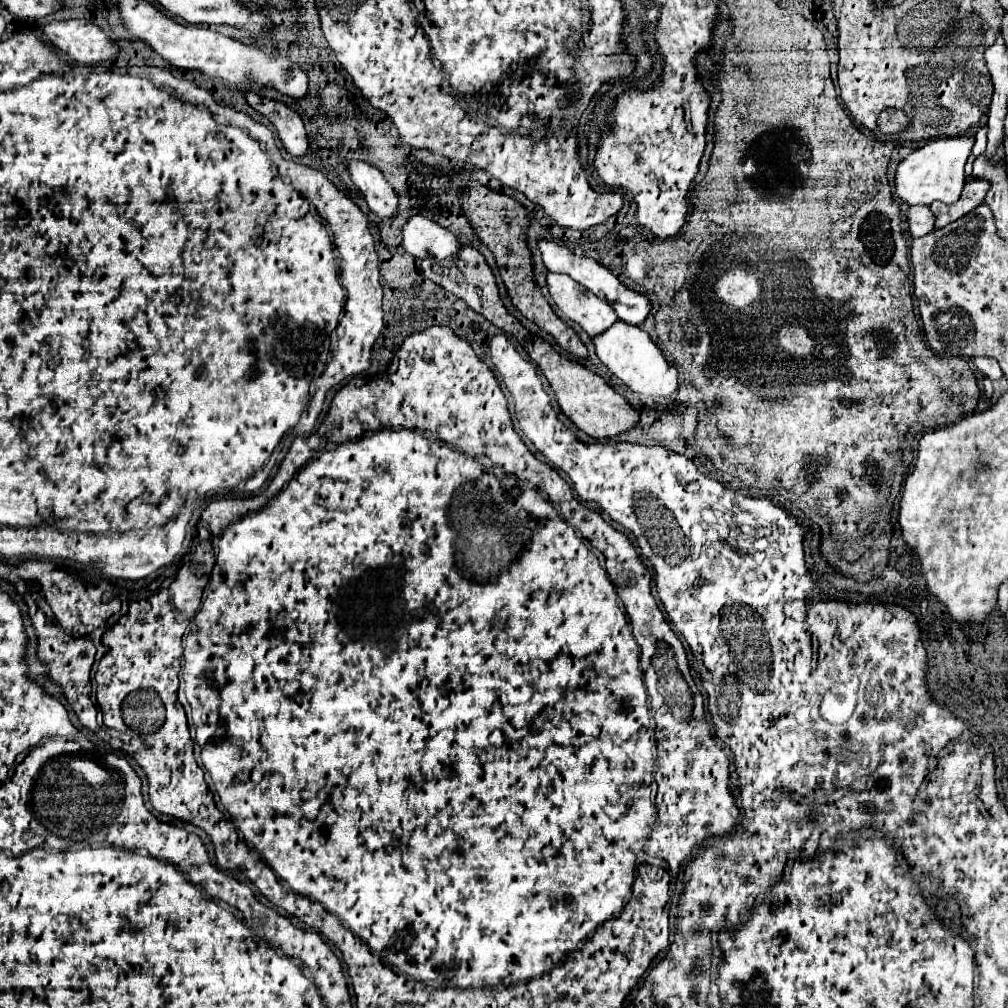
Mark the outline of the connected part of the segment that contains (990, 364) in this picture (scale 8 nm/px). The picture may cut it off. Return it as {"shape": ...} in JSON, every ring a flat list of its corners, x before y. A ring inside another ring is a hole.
{"shape":[[992,357,974,359,974,365,976,365,976,369,978,369,984,377,988,377,988,379,992,379,992,381,996,381,996,379,1002,377,1002,369,1000,369,998,361,992,359]]}

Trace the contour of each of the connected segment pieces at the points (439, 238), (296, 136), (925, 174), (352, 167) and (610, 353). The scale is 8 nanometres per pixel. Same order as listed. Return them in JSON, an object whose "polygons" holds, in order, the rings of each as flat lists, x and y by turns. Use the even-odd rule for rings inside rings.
{"polygons":[[[414,215,402,227,402,247,418,259,424,259,426,253,438,259,446,259,460,249,460,243,436,221,424,215]],[[248,91,246,99,248,104,249,101,254,101,254,104,260,102,253,108,270,119,270,123,276,127,278,137,288,153,292,153,294,157,306,153,308,139,306,139,306,131,304,131,304,123,302,123,302,117,294,109,290,109,282,101,262,97,256,91]],[[942,137,926,143,924,147,910,153,896,167,896,197,906,201,908,205,930,205,932,201,956,203,960,191,964,187,964,165,972,151,974,137]],[[348,161,346,169,348,169,354,185,364,195,372,213,376,213,382,219,396,215,398,195,394,193,390,183,384,179,384,175,376,167,372,167,364,161]],[[618,319,610,329,606,329,606,333,592,337,592,343,596,347,598,359,632,391,648,397,670,397,678,389,676,367,666,361,664,353,640,325,626,325,626,321]]]}

